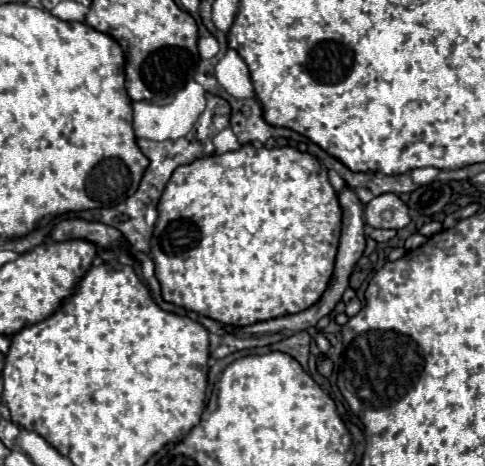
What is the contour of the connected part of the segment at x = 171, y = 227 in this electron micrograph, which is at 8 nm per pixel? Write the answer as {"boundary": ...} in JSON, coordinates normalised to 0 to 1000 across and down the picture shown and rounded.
{"boundary":[[[507,307],[491,324],[474,324],[458,333],[429,333],[429,337],[404,341],[400,350],[371,354],[355,371],[330,423],[330,436],[326,436],[326,474],[318,483],[318,504],[309,513],[309,543],[322,569],[322,594],[330,603],[338,646],[404,667],[412,676],[425,676],[458,697],[466,693],[470,702],[511,702],[511,697],[553,689],[565,680],[581,680],[594,672],[619,672],[643,659],[660,642],[689,582],[689,552],[693,552],[697,513],[701,513],[701,483],[705,483],[705,448],[697,436],[693,410],[676,388],[672,358],[652,337],[635,328],[619,328],[606,315],[553,320],[553,315],[524,315]]]}

